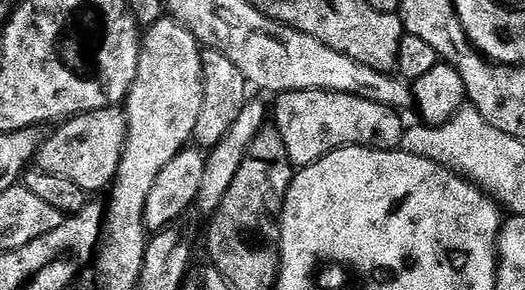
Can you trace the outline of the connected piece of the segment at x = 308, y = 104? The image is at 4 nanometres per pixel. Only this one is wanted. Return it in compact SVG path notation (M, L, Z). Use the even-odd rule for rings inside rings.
M292 90L276 95L274 102L277 103L273 110L271 106L271 122L283 140L285 157L293 168L315 164L323 156L342 150L345 146L396 150L407 129L394 107L361 98L357 94L330 90Z

